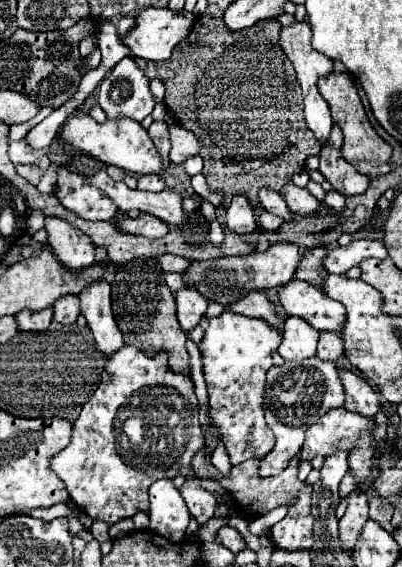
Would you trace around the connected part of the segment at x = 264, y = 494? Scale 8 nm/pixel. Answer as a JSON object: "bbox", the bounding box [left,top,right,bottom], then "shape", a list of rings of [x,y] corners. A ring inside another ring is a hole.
{"bbox":[192,447,314,551],"shape":[[[202,447],[196,455],[194,455],[194,461],[192,461],[192,473],[202,477],[202,479],[214,479],[220,483],[220,487],[226,491],[230,503],[244,515],[248,517],[256,517],[256,515],[266,515],[270,513],[272,509],[280,507],[280,505],[286,505],[288,507],[288,513],[286,517],[276,523],[272,527],[272,541],[274,541],[274,547],[276,549],[284,549],[284,551],[298,551],[298,549],[306,549],[310,545],[314,545],[312,541],[312,525],[314,525],[314,519],[310,515],[310,499],[312,499],[312,485],[308,485],[306,481],[300,481],[298,479],[298,461],[300,461],[300,455],[294,455],[288,463],[288,467],[276,475],[276,477],[260,477],[260,461],[262,459],[250,459],[250,461],[244,461],[242,465],[234,465],[230,469],[228,475],[222,475],[210,461],[210,455],[208,455],[208,449]]]}

